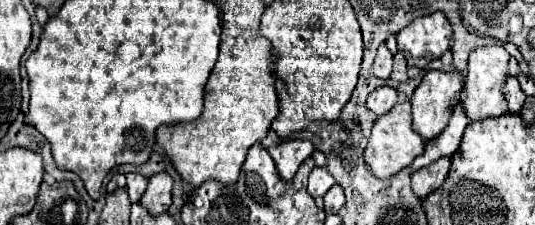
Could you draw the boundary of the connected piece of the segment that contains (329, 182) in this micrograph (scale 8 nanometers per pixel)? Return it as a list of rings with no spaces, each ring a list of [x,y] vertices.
[[[314,167],[308,179],[308,193],[312,197],[324,197],[334,183],[334,177],[324,167]]]

